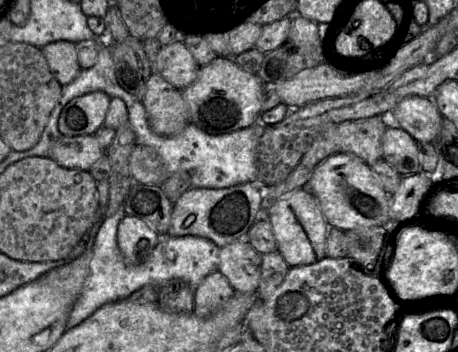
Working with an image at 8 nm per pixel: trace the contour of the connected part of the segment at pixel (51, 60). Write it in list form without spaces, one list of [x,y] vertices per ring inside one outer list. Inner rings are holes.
[[[60,40],[49,43],[41,49],[51,72],[62,86],[69,84],[77,77],[81,67],[75,43]]]

